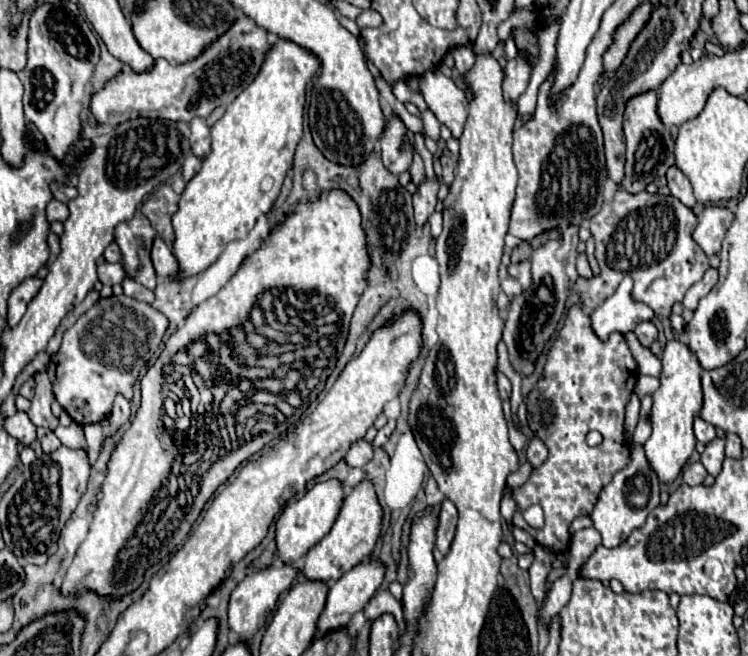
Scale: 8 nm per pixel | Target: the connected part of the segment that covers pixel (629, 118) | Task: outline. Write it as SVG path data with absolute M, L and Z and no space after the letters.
M654 90L644 92L640 96L634 96L626 104L626 112L624 112L626 164L624 164L624 180L620 182L620 186L628 194L636 194L636 192L646 190L648 184L666 176L668 168L676 166L676 162L674 162L674 140L670 136L670 130L662 124L660 116L658 116L656 104L658 104L658 96Z

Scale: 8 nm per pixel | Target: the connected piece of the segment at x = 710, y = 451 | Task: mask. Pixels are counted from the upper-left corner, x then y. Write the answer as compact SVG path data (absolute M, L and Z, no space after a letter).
M716 436L716 440L712 440L710 444L706 444L706 450L702 452L702 464L708 470L708 474L718 476L722 470L722 462L724 462L724 436Z

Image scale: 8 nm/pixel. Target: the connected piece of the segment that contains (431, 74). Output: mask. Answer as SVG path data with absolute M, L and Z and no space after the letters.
M440 70L424 72L418 78L418 88L440 124L446 124L452 136L458 140L468 118L468 102L464 92Z

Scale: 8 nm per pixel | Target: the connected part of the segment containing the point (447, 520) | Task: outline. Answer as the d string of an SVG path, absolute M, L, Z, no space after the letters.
M448 498L442 500L442 510L440 510L440 516L438 516L438 538L436 538L436 548L440 550L442 556L448 554L448 548L454 540L456 520L458 520L456 506Z

